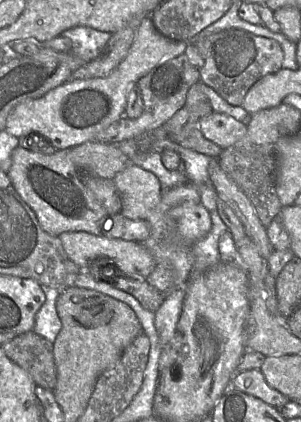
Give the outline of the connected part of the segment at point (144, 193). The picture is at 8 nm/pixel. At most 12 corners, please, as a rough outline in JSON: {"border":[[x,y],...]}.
{"border":[[130,163],[113,179],[120,214],[146,220],[161,199],[152,173]]}

